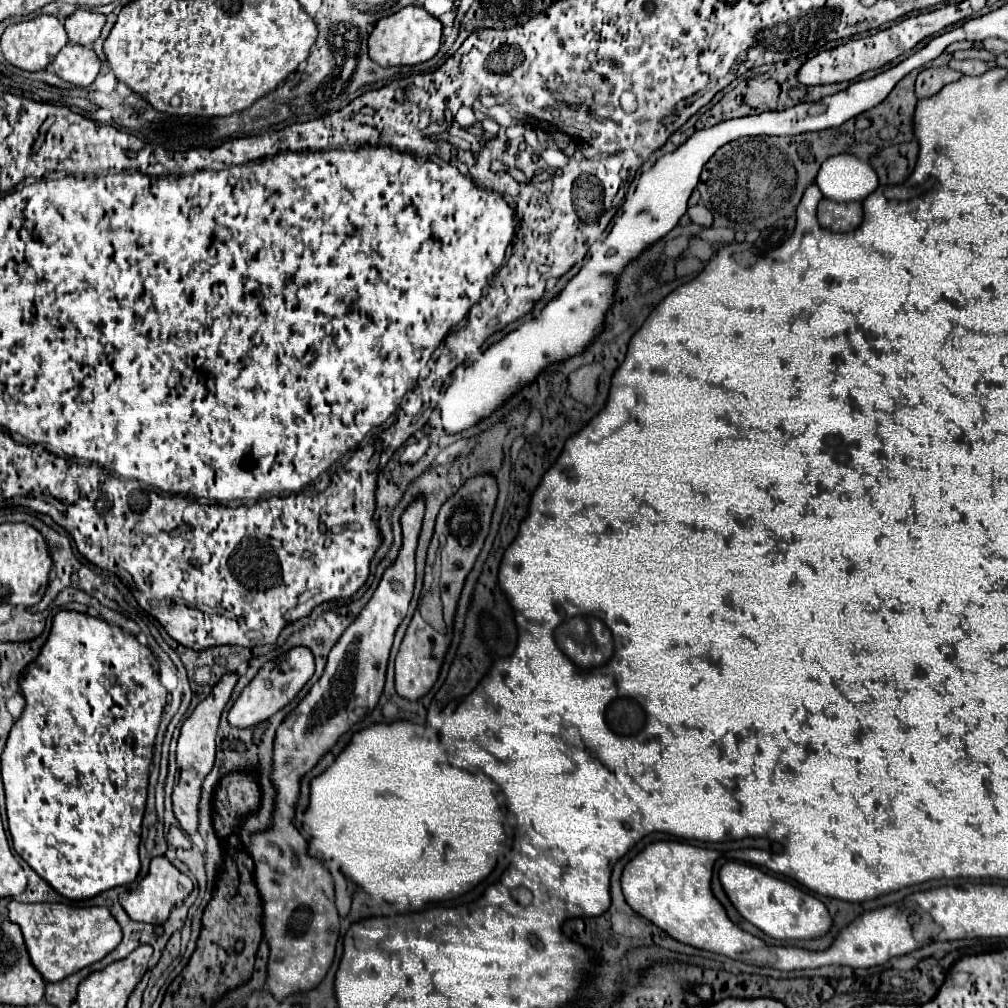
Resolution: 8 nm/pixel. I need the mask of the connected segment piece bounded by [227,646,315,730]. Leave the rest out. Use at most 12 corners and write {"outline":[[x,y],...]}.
{"outline":[[307,648],[267,662],[227,714],[251,728],[287,706],[315,672]]}

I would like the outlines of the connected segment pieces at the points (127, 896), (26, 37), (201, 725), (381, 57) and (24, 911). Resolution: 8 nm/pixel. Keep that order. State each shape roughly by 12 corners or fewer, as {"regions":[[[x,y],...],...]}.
{"regions":[[[165,856],[119,896],[131,920],[163,924],[193,890]],[[45,14],[9,24],[5,60],[43,70],[69,42],[61,20]],[[225,674],[183,722],[173,812],[193,836],[215,734],[235,674]],[[423,6],[381,18],[369,36],[379,66],[421,64],[441,46]],[[11,902],[31,964],[59,982],[121,942],[107,908]]]}

